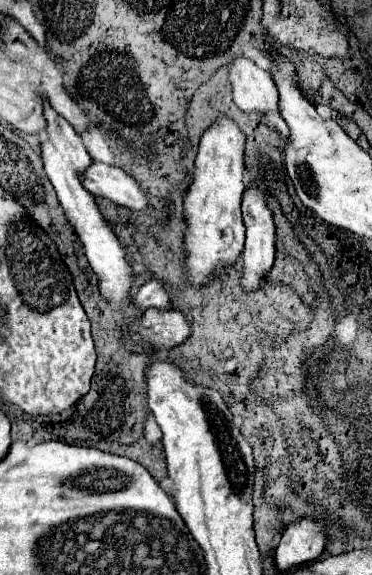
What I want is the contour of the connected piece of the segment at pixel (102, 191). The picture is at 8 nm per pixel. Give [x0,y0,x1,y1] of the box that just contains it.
[80,162,148,210]

